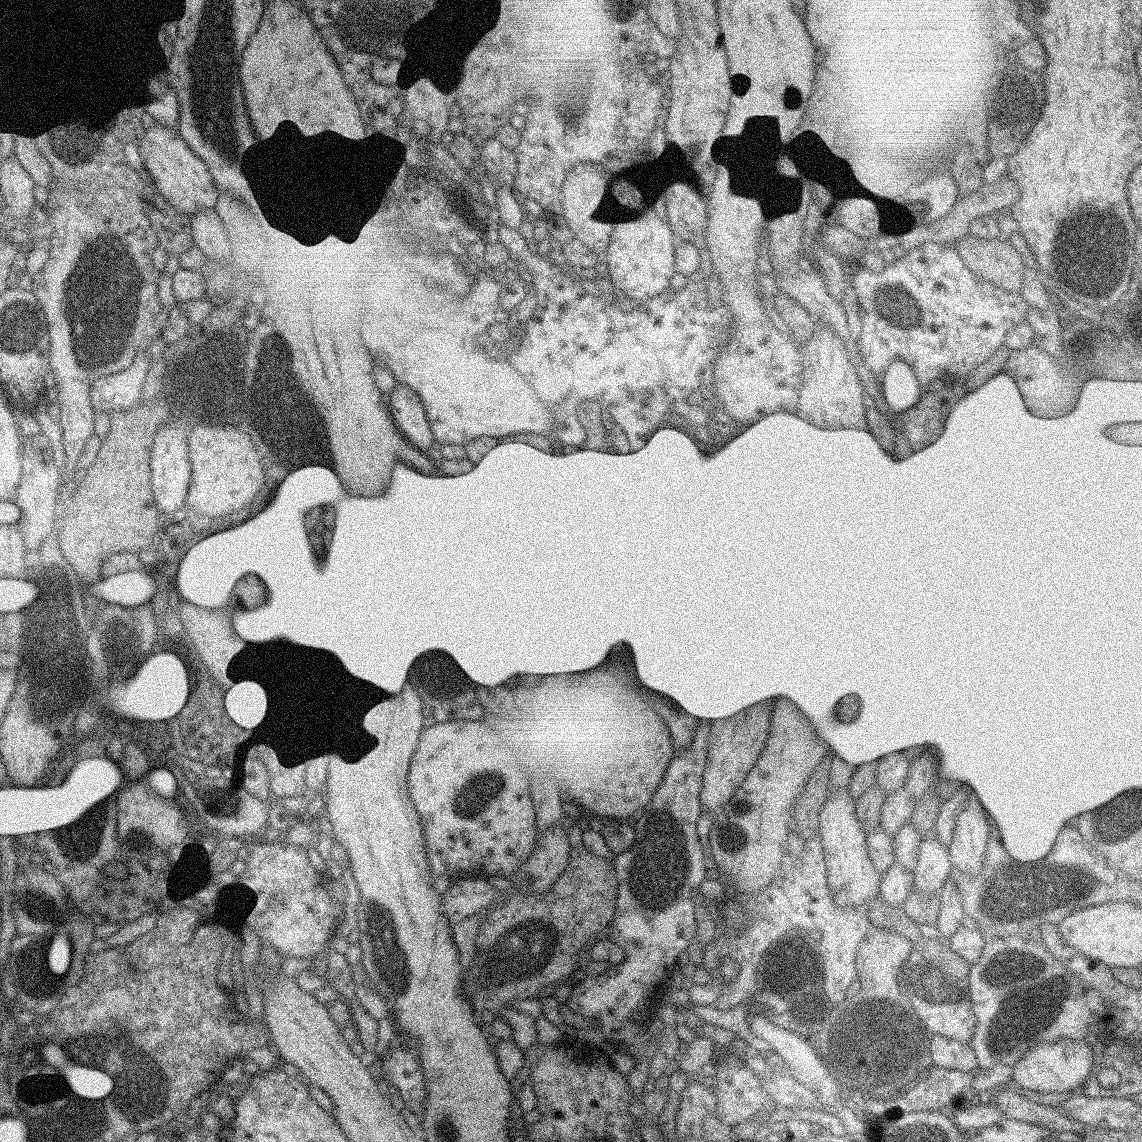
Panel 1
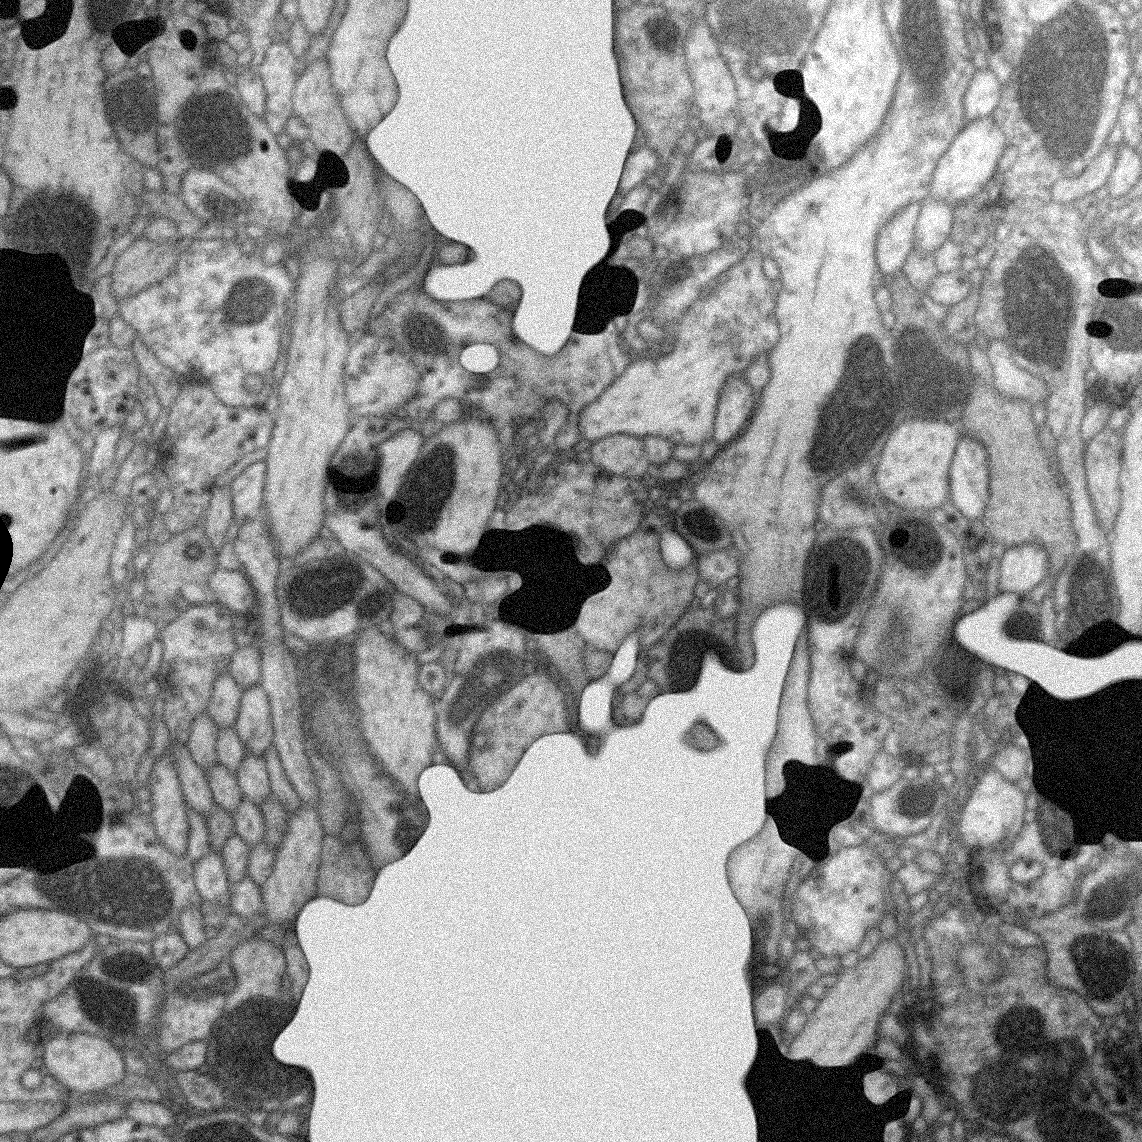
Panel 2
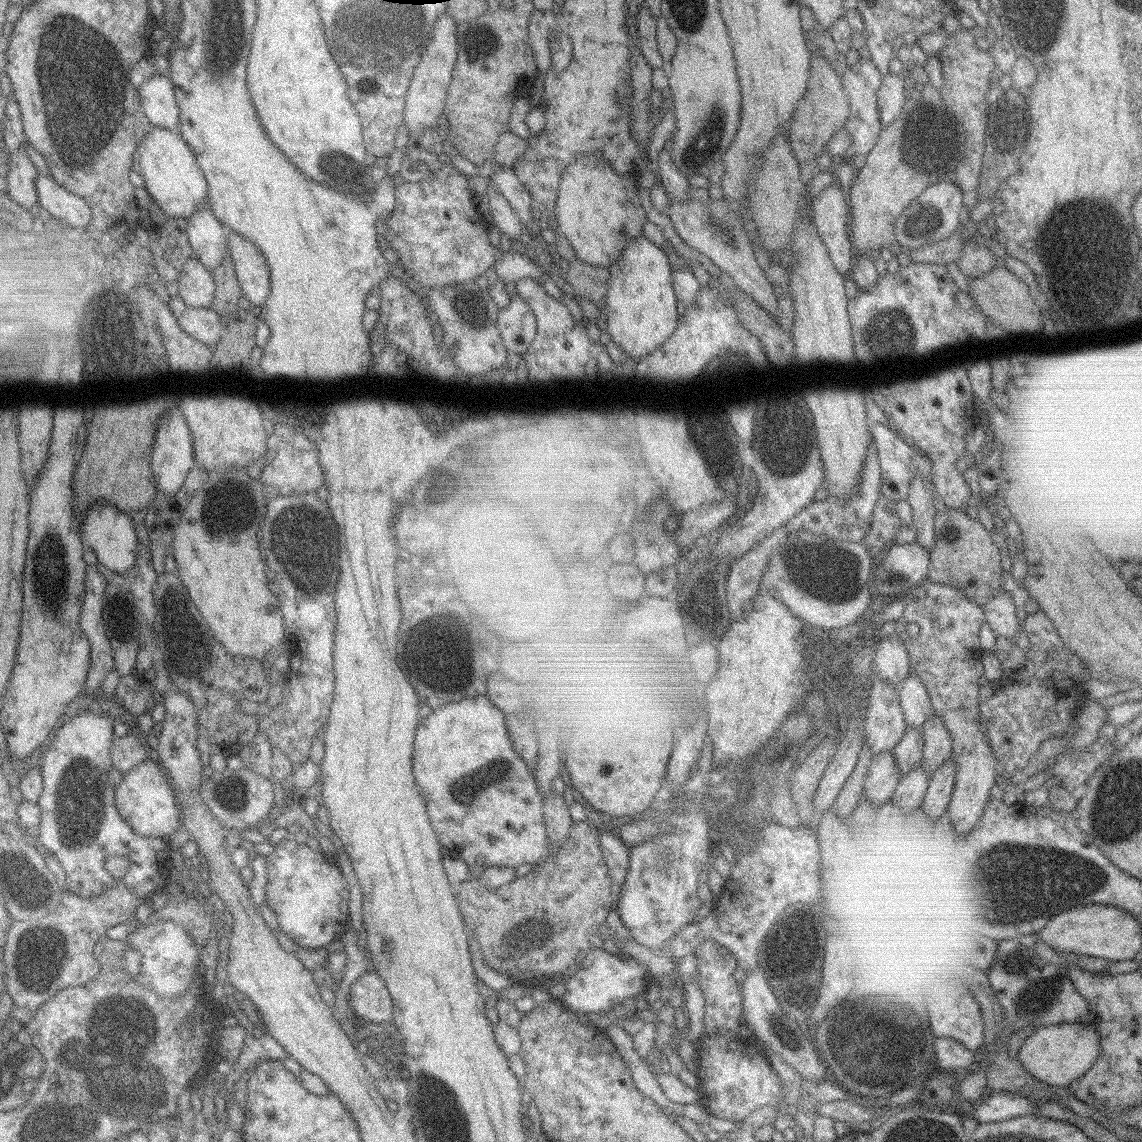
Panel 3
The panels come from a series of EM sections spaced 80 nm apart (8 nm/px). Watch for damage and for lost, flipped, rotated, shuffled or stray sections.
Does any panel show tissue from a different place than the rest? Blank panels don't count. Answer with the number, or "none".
none

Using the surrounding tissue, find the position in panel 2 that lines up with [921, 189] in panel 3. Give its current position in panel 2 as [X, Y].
[221, 170]

